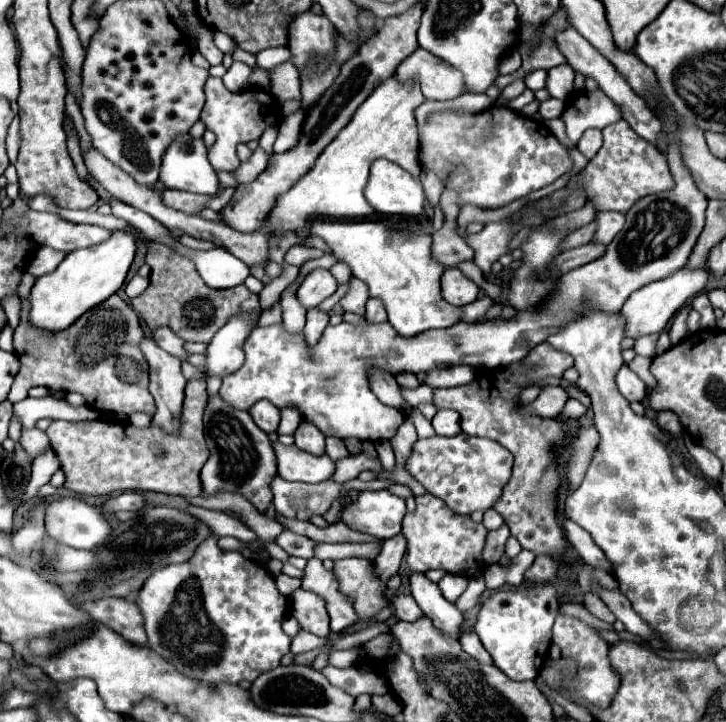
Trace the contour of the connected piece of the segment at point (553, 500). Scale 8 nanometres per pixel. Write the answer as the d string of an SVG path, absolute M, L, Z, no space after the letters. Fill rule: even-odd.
M549 343L533 347L527 359L509 363L507 367L495 367L495 371L477 371L475 379L459 387L435 389L433 405L437 409L455 409L461 415L461 429L467 435L487 437L501 443L515 457L513 475L503 489L495 511L501 513L505 523L511 527L511 535L521 543L523 549L535 555L549 555L553 559L565 559L569 543L565 531L557 521L557 491L561 487L559 459L555 449L565 445L567 429L563 419L547 419L531 413L521 413L521 391L547 377L563 377L573 367L569 353L553 349Z

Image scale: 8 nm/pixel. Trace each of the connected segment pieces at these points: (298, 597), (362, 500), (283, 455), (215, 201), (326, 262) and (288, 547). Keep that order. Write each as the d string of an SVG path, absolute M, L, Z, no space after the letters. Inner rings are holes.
M297 589L291 595L291 615L299 621L301 629L327 639L331 629L329 629L329 615L325 609L325 601L305 589Z
M361 491L357 501L349 503L345 507L341 521L349 529L369 533L369 535L375 535L379 539L389 539L389 537L395 537L397 533L401 533L401 523L403 523L405 513L407 513L407 507L405 507L405 501L401 497L397 497L389 491Z
M273 441L273 449L277 455L277 471L287 481L321 483L335 471L335 463L327 455L307 455L307 451L299 451L295 445L283 445L281 441Z
M225 188L220 194L209 200L206 207L215 211L221 211L229 203L234 192L235 188Z
M331 253L323 255L323 257L319 257L319 259L313 259L313 261L309 261L309 263L305 263L305 265L301 267L299 277L297 277L297 285L301 285L311 271L315 271L315 269L329 269L329 267L335 265L335 263L337 263L337 259L335 259Z
M283 531L277 539L277 545L281 545L283 551L287 551L293 557L303 557L303 559L311 559L313 557L313 549L315 549L315 541L295 535L293 531Z

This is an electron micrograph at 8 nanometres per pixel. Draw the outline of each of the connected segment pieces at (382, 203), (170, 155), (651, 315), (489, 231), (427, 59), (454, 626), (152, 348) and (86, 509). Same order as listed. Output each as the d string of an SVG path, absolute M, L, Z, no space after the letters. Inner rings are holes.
M377 159L371 165L371 179L367 183L365 195L371 207L375 207L375 211L383 215L419 215L425 203L425 193L421 183L413 175L409 175L403 167L387 159Z
M189 133L177 135L171 145L167 147L167 153L163 153L161 169L159 169L159 181L167 189L181 189L189 193L201 193L201 195L215 195L219 189L219 179L211 163L207 161L207 147L201 137L191 137Z
M683 267L675 273L671 273L671 277L667 279L661 279L661 281L653 281L651 285L645 285L641 289L637 289L623 305L621 309L621 315L625 317L627 321L627 337L633 337L633 339L639 339L643 335L651 335L651 333L661 333L665 331L669 319L689 301L693 299L697 293L701 293L707 285L707 279L709 279L709 271L703 267L699 269L689 269L689 267Z
M501 221L501 223L489 223L485 225L485 229L477 235L465 235L467 245L475 251L475 265L483 271L483 275L487 275L491 271L491 265L503 255L509 253L507 245L511 239L511 221Z
M417 49L413 55L409 55L399 65L397 77L401 81L417 77L423 95L433 101L451 101L467 91L461 71L425 49Z
M411 573L411 595L437 629L453 635L453 639L459 641L465 617L453 603L449 603L441 595L437 583L429 581L423 573Z
M145 337L139 347L149 363L149 391L157 405L157 413L151 423L175 433L179 429L183 391L187 383L181 373L181 361L163 351L151 337Z
M59 497L51 501L45 525L49 537L57 543L91 551L103 545L111 531L99 509L75 497Z

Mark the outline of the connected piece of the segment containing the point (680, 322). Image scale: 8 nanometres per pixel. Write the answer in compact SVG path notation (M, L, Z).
M685 307L685 309L681 309L681 311L675 315L673 323L671 323L671 329L669 329L669 337L671 337L671 343L673 343L673 345L681 343L681 341L685 339L685 335L687 335L685 319L687 319L687 313L689 313L689 309L691 309L691 307Z

